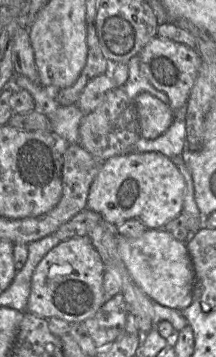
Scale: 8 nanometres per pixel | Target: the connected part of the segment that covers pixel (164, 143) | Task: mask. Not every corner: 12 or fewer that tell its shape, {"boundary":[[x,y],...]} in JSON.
{"boundary":[[187,103],[168,130],[140,138],[133,152],[156,151],[181,157],[186,148]]}

